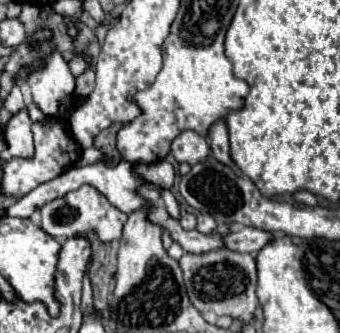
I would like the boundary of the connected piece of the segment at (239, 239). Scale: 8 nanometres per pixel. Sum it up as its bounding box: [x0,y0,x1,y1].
[223,228,273,252]

